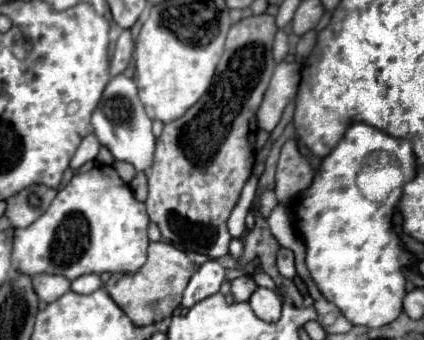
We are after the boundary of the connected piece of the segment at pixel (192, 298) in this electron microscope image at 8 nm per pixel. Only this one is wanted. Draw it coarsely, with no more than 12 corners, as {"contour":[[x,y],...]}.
{"contour":[[207,260],[191,276],[181,306],[217,294],[225,268]]}

